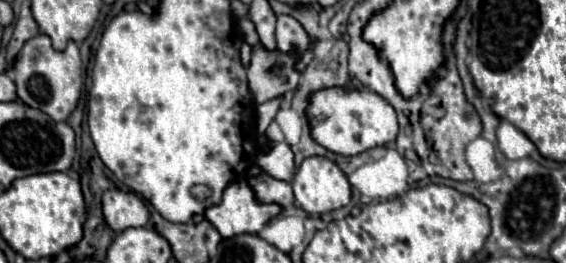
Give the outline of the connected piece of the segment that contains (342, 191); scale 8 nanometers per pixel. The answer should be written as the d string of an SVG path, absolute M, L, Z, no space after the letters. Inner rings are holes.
M307 157L293 177L295 201L303 211L321 215L351 201L351 185L341 169L325 157Z

